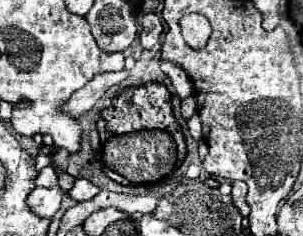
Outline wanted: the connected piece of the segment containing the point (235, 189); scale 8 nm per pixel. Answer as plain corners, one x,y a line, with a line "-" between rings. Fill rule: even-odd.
234,181
230,195
232,195
232,203
238,207
240,215
242,215
242,217
248,217
250,207
248,207
246,201
244,201
244,197
246,197
246,185
244,185
242,181

